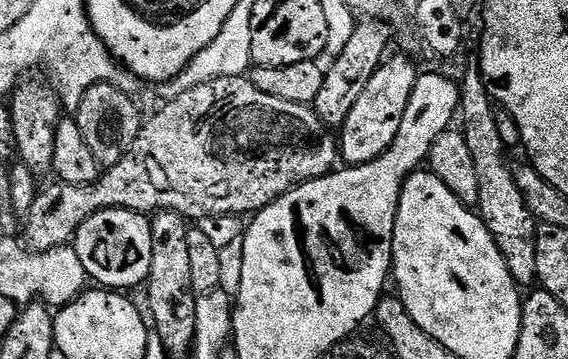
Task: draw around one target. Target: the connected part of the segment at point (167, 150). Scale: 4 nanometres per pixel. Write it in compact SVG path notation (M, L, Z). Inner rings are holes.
M247 76L214 78L164 103L148 122L146 119L140 125L137 140L127 147L123 159L115 166L106 167L97 181L78 186L55 180L52 186L44 190L42 187L36 193L33 204L25 211L27 223L22 234L32 251L68 245L81 224L99 210L134 210L136 214L146 215L172 210L188 220L223 214L251 216L302 182L312 182L332 173L341 158L338 137L332 127L321 121L314 105L293 104L277 96L265 96Z

